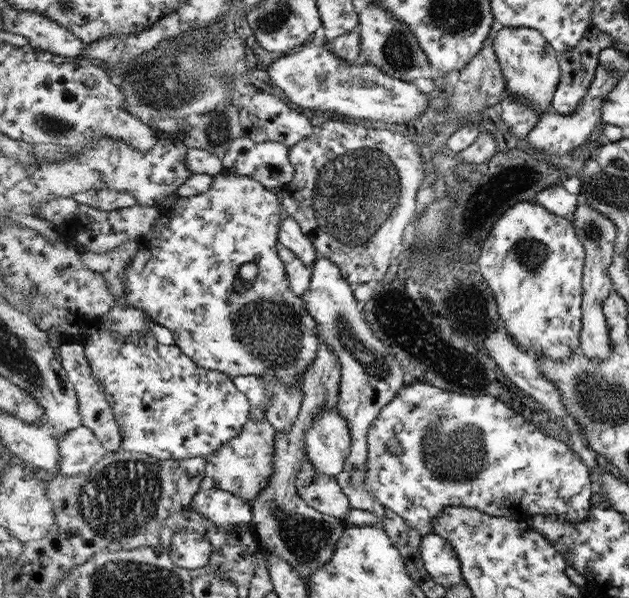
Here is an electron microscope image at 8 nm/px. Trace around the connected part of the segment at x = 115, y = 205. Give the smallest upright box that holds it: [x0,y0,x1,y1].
[74,188,140,211]

